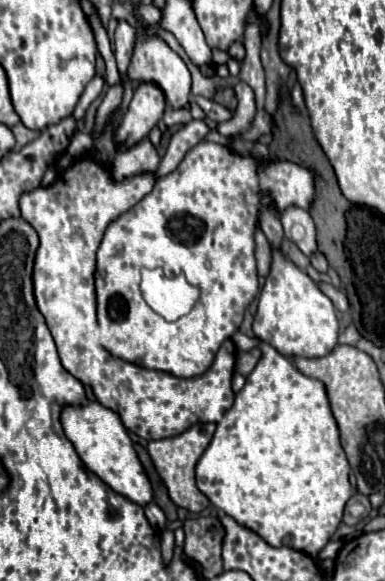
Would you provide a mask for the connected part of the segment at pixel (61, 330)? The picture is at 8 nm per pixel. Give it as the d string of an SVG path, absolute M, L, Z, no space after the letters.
M85 152L79 158L73 160L73 164L65 170L61 170L55 178L55 182L47 188L39 186L35 190L29 190L27 194L21 194L19 198L19 208L21 216L37 230L39 234L39 250L35 256L35 266L33 266L33 282L35 282L35 300L45 316L45 322L53 334L59 358L63 368L73 374L77 380L83 384L91 386L97 400L119 414L121 422L125 424L127 430L135 432L137 436L145 440L157 440L157 438L169 438L185 432L193 424L203 424L203 422L221 422L223 414L233 406L233 390L231 390L231 376L235 368L235 344L227 338L213 364L209 366L207 372L201 376L193 378L177 378L167 372L159 370L147 370L135 364L129 364L125 360L119 360L111 356L97 338L97 314L95 314L95 286L93 286L93 276L95 276L95 252L101 244L101 238L105 234L105 228L119 218L123 212L127 212L131 206L135 206L145 194L151 192L155 184L155 174L153 172L143 172L135 174L131 178L123 178L117 182L111 176L111 170L99 162L93 152Z

